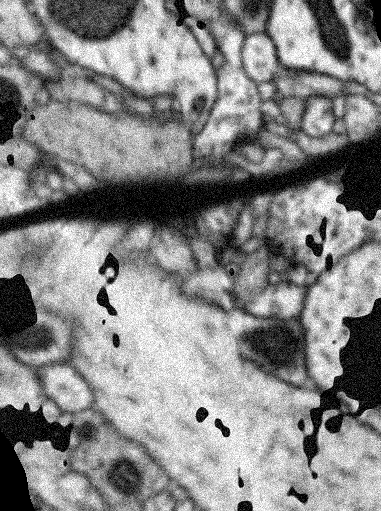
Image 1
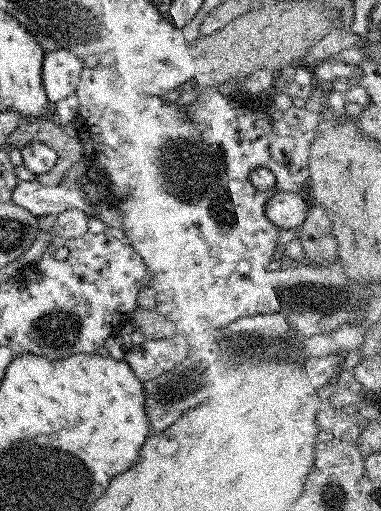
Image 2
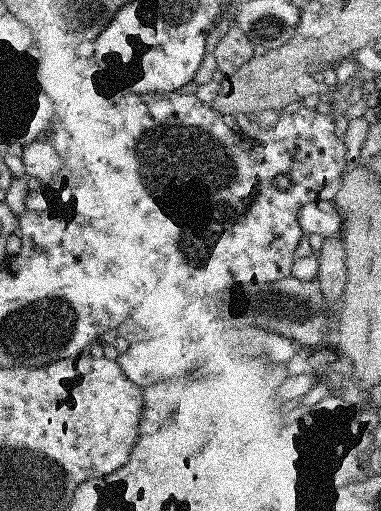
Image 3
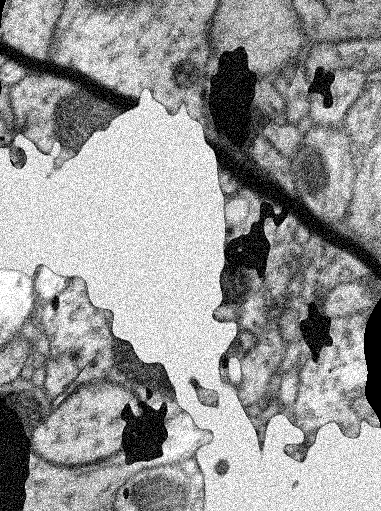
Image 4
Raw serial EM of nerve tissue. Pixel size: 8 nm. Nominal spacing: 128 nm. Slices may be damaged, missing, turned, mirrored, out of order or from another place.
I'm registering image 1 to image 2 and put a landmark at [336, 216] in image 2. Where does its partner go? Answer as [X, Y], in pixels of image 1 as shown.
[23, 259]

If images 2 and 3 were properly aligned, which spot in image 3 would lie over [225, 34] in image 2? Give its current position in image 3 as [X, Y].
[237, 75]

